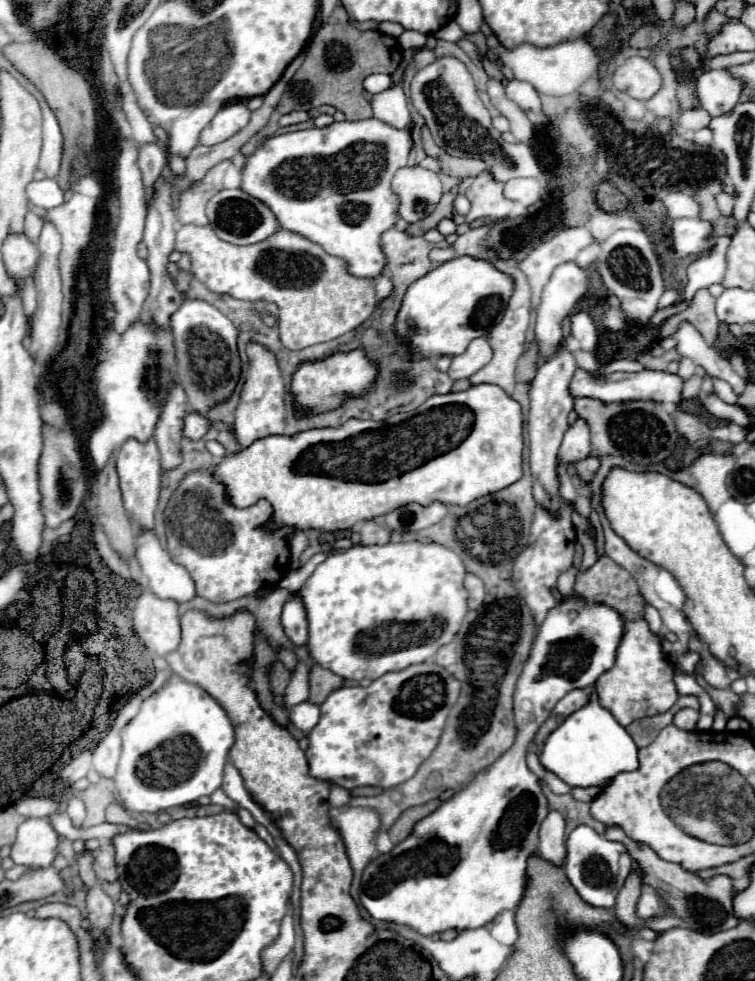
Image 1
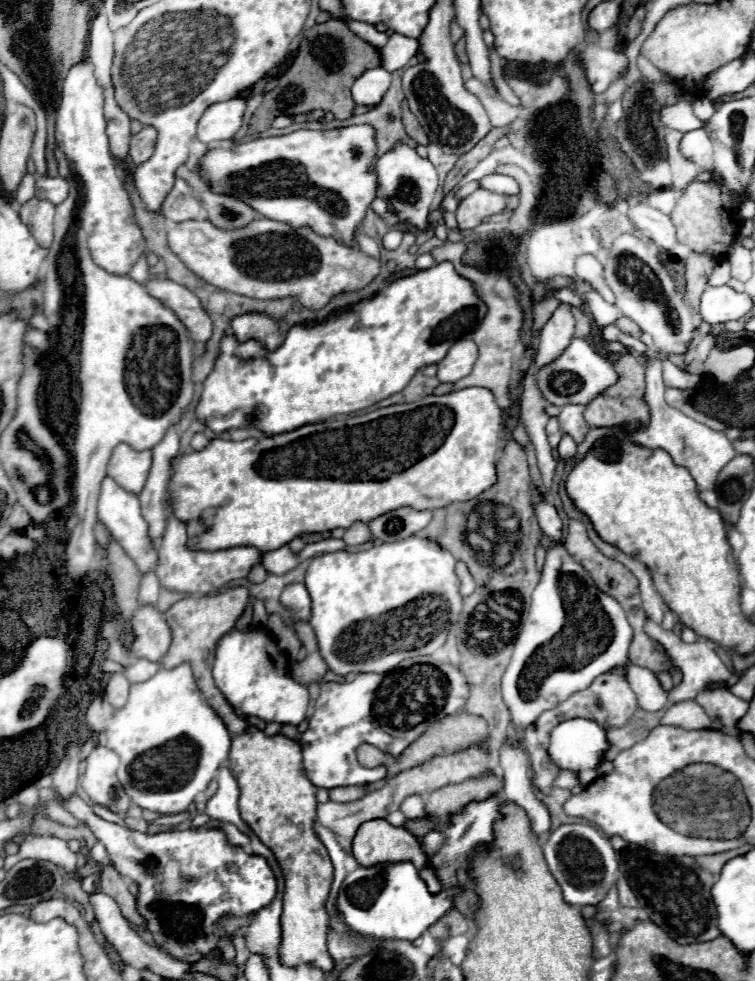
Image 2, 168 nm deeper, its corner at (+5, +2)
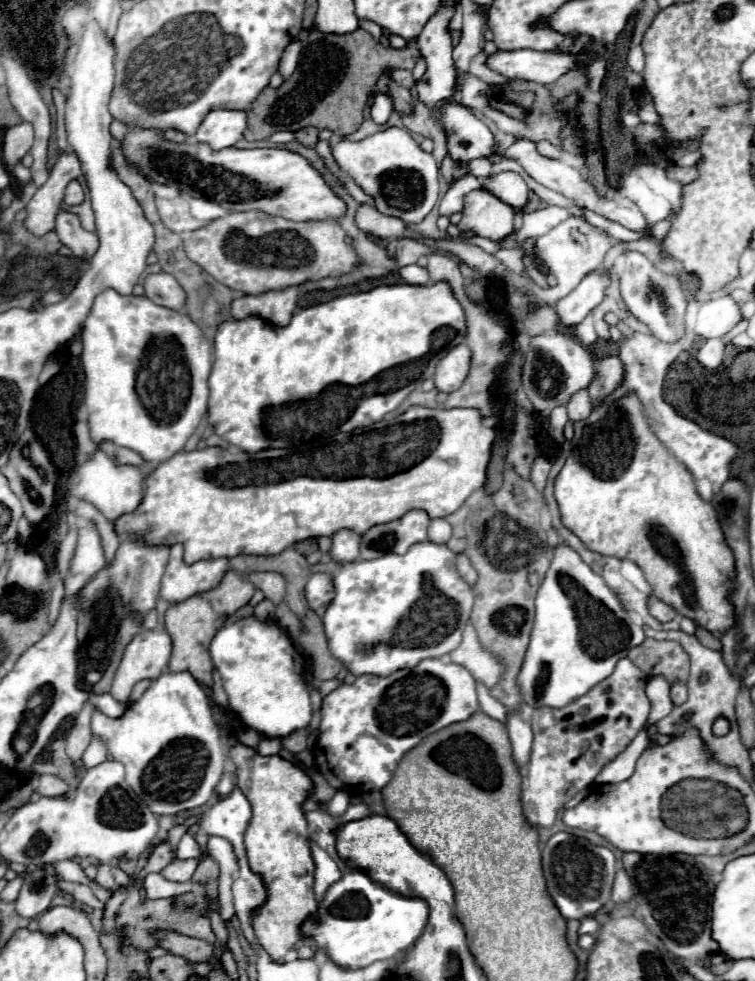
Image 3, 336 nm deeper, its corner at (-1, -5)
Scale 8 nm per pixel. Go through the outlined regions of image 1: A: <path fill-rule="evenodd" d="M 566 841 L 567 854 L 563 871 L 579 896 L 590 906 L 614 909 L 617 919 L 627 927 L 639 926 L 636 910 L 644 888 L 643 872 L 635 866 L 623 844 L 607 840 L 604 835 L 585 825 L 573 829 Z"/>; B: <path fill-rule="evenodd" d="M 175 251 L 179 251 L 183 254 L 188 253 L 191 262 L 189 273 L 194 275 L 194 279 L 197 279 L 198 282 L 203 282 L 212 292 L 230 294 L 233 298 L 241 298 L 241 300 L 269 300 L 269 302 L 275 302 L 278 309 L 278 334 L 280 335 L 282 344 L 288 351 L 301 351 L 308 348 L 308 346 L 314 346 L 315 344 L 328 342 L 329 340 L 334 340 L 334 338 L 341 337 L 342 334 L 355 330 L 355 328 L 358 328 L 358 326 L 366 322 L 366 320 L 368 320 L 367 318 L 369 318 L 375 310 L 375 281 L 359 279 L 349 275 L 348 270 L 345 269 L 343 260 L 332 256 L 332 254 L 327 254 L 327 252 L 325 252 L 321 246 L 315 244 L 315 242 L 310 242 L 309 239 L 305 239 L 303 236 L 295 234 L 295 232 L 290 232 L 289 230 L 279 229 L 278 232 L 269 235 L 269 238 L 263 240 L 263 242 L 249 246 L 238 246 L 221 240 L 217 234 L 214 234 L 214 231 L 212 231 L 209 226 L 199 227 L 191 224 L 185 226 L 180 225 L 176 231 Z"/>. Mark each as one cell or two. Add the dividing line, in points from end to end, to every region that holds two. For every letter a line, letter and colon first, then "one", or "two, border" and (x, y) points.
A: two, border (635, 866), (620, 887), (616, 895), (614, 908)
B: one

